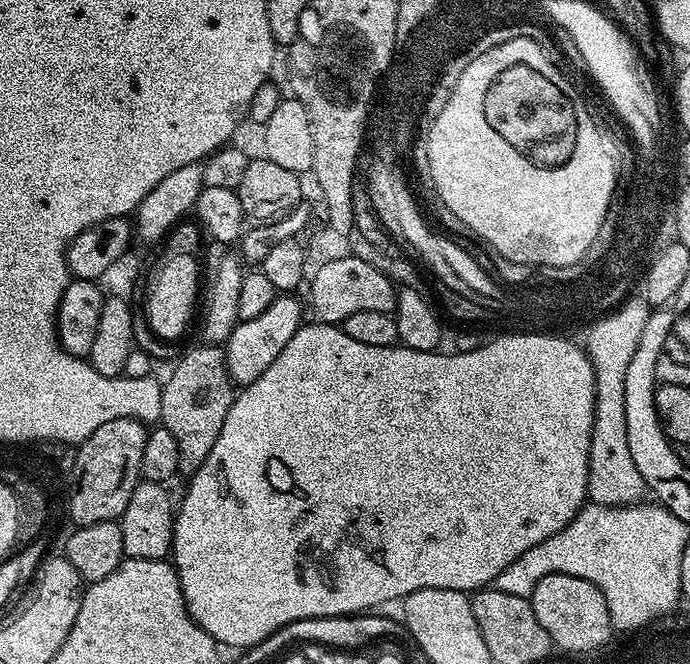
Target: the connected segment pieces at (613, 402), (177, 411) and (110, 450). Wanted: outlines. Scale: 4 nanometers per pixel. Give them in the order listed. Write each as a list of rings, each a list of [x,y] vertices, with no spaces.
[[[630,296],[614,311],[593,321],[584,341],[585,352],[595,372],[596,404],[595,420],[588,451],[587,490],[589,501],[608,507],[620,507],[639,503],[646,494],[647,484],[638,473],[638,466],[630,455],[626,435],[625,376],[634,351],[645,330],[650,315],[650,306],[643,297]]]
[[[201,343],[200,348],[192,348],[172,368],[172,373],[162,384],[162,414],[159,423],[170,434],[174,434],[174,442],[178,442],[180,455],[180,472],[191,474],[206,462],[206,454],[214,450],[214,442],[218,442],[218,434],[222,434],[222,422],[226,422],[226,414],[234,399],[234,385],[228,376],[224,361],[223,347],[215,344]]]
[[[132,416],[114,418],[114,422],[102,422],[90,438],[86,438],[77,447],[77,472],[76,489],[67,493],[72,501],[66,504],[68,516],[76,526],[90,526],[94,522],[106,522],[107,520],[119,521],[120,516],[126,510],[130,502],[130,494],[134,494],[137,484],[142,480],[144,466],[144,451],[148,441],[149,429],[140,420]]]

